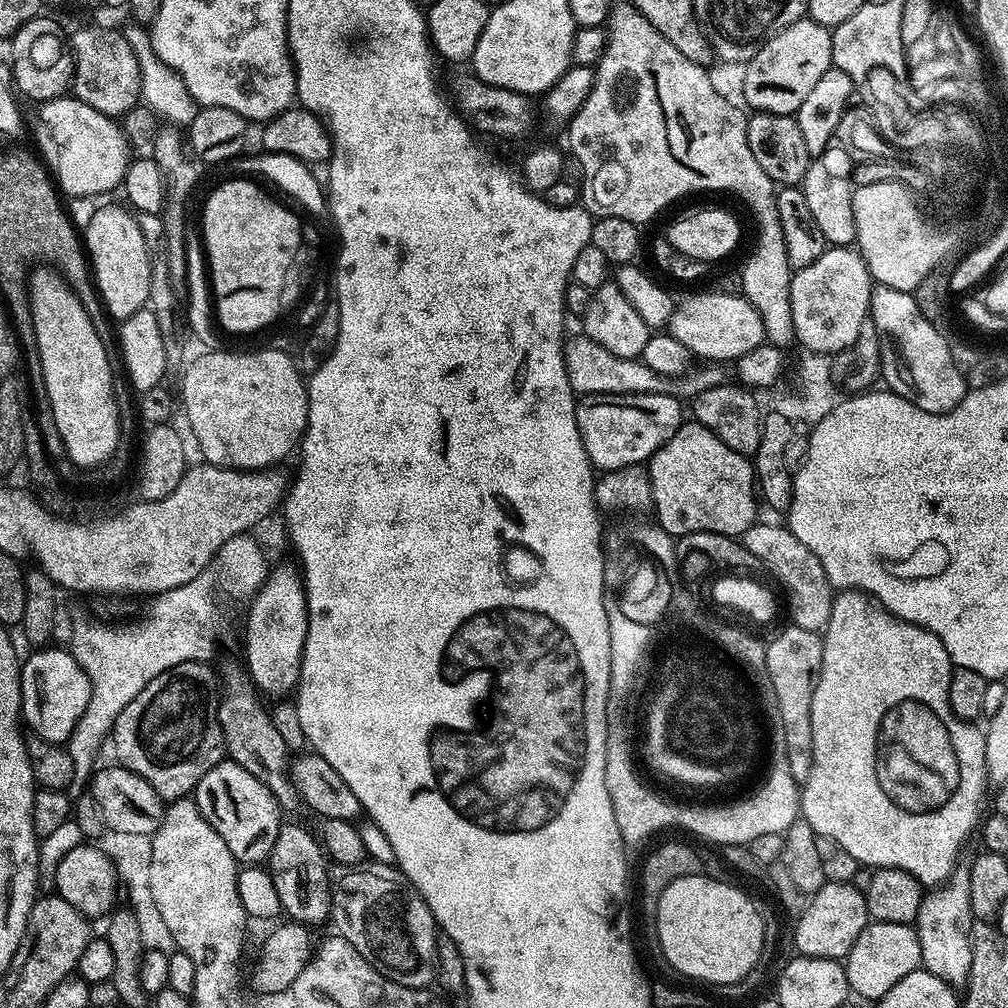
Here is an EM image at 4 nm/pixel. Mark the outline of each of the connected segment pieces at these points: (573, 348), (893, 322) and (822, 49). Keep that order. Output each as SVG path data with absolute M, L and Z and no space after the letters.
M577 334L564 345L564 361L566 374L573 392L581 397L589 396L633 396L634 394L662 394L675 396L681 402L691 401L692 397L702 394L702 390L714 390L725 383L726 376L719 363L708 362L704 368L689 367L678 376L658 374L658 370L650 370L643 359L618 358L618 354L610 354L606 346L598 346L589 336Z
M893 288L872 289L872 307L870 318L876 323L882 337L885 353L893 352L896 356L881 355L880 367L882 380L896 395L914 402L918 410L927 412L949 412L962 402L966 391L963 375L954 366L951 358L952 344L936 329L933 321L926 319L922 310L918 310L915 295Z
M811 18L795 20L781 32L770 37L743 65L744 100L749 109L770 114L793 115L806 102L810 90L832 62L832 33L826 26L814 22Z

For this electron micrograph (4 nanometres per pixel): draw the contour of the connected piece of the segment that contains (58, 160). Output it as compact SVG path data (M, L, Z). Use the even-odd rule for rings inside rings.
M68 94L43 101L39 108L40 120L48 124L48 140L52 143L48 156L52 159L54 180L65 197L98 196L123 185L130 163L130 149L123 127L112 128L111 119L96 112L94 106L74 102Z

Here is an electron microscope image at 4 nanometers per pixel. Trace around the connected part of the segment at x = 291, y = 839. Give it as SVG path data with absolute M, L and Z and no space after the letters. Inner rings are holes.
M284 822L266 861L266 867L274 878L274 886L278 889L281 909L285 913L288 911L293 921L309 926L315 926L323 916L325 919L332 906L330 868L320 864L320 854L322 856L322 848L313 833L311 836L298 825Z

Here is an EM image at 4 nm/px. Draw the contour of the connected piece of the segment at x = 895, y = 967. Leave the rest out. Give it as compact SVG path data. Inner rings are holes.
M871 921L844 959L849 991L874 1002L906 974L917 971L920 960L921 942L913 925Z

